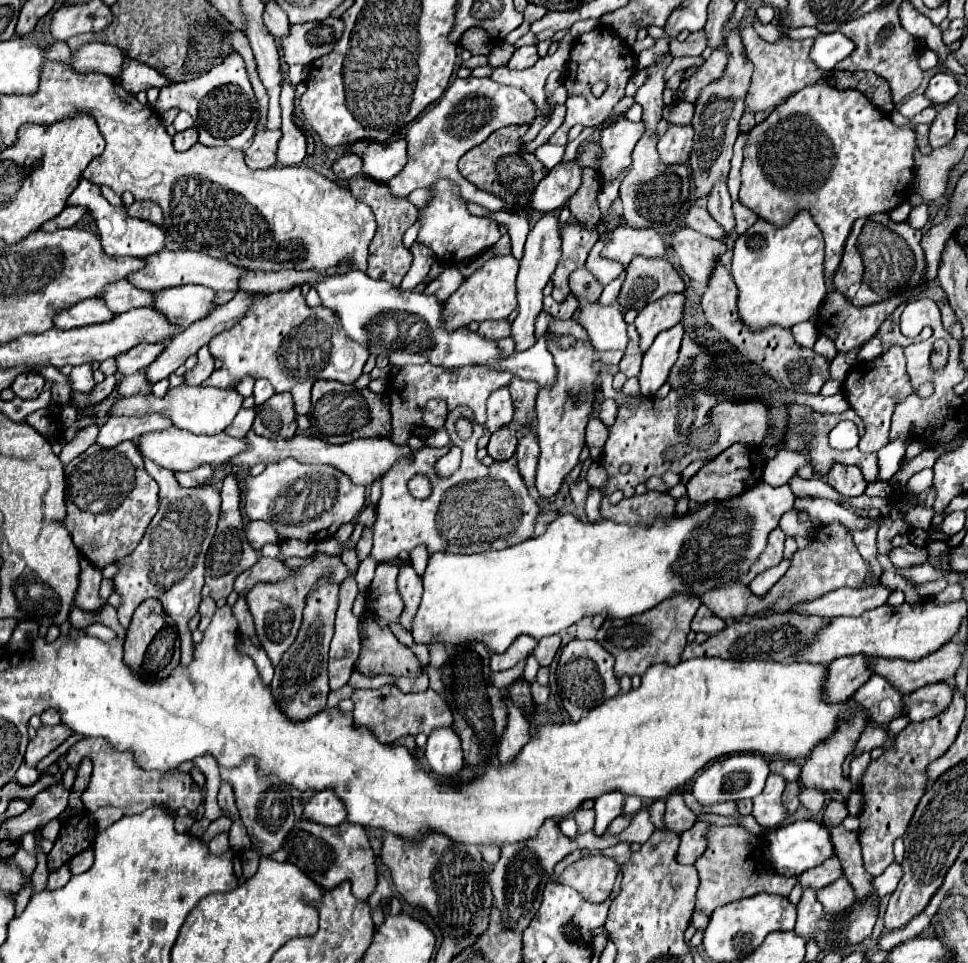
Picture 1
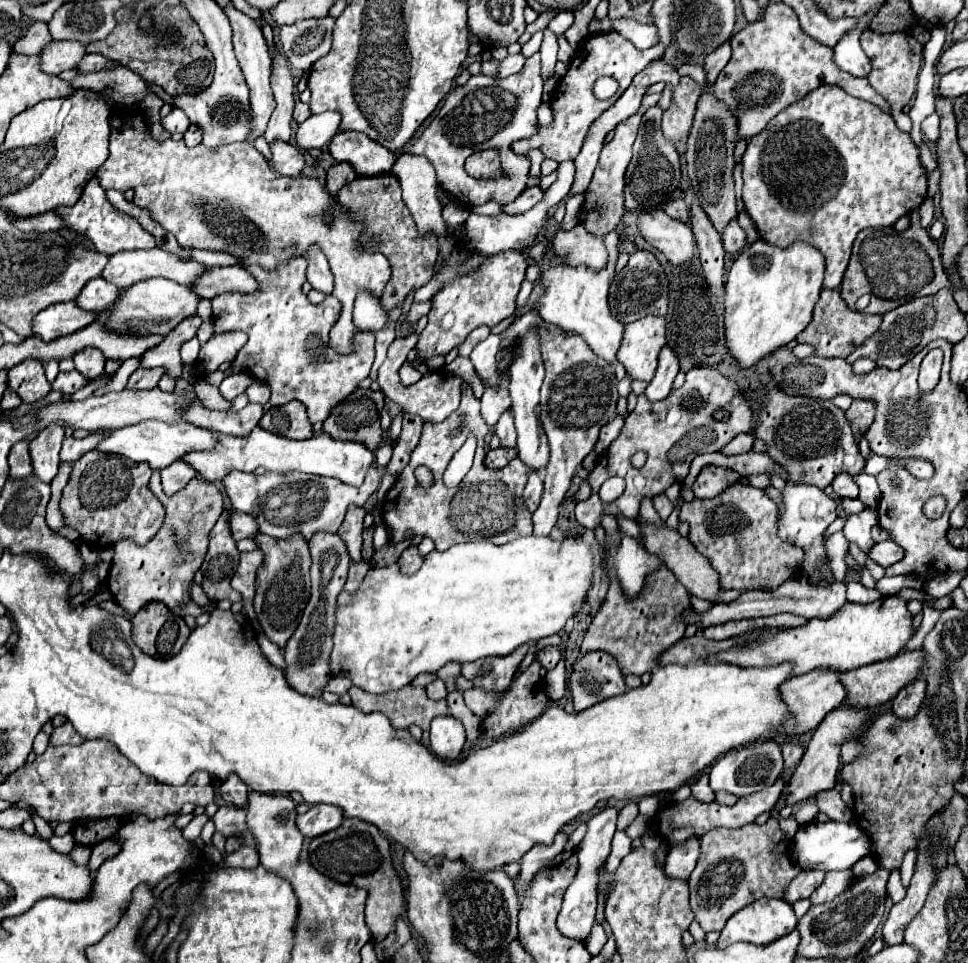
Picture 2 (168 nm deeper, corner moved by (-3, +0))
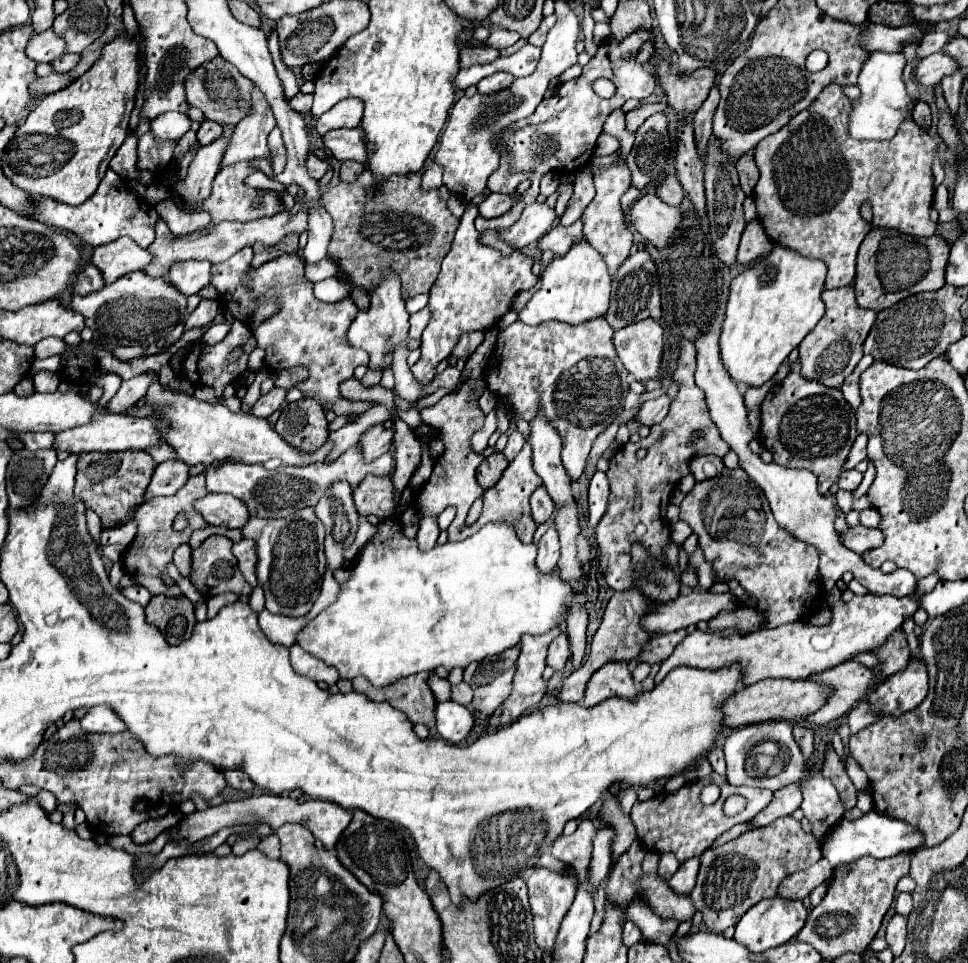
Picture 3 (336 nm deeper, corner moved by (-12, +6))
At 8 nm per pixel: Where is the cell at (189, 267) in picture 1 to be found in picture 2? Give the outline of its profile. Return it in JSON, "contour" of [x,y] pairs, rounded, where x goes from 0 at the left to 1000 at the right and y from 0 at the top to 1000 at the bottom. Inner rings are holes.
{"contour":[[[157,258],[157,260],[122,262],[122,264],[114,266],[110,278],[105,280],[105,289],[112,291],[112,293],[116,293],[116,295],[122,297],[122,299],[130,299],[130,297],[136,297],[138,293],[153,291],[153,289],[161,289],[161,287],[180,291],[180,293],[184,293],[184,295],[196,295],[200,289],[205,289],[205,285],[209,285],[211,278],[213,278],[213,276],[211,276],[211,274],[205,274],[202,270],[188,272],[188,270],[184,270],[180,264],[171,264],[169,260]]]}

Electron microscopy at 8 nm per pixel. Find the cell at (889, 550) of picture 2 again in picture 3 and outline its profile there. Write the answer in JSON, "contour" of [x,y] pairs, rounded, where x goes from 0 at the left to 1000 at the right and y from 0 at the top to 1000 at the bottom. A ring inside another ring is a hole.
{"contour":[[[883,546],[877,548],[871,557],[869,557],[871,567],[883,571],[885,575],[898,573],[900,569],[908,569],[912,567],[912,552],[910,550],[902,550],[902,548],[894,548],[894,546]]]}

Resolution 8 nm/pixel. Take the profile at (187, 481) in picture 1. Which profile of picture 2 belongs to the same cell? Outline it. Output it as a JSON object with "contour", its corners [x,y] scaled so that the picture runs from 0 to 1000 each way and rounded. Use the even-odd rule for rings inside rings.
{"contour":[[[188,478],[178,480],[174,486],[165,488],[165,498],[167,498],[169,513],[178,515],[180,511],[188,509],[200,494],[202,494],[202,488],[196,486],[192,480],[188,480]]]}

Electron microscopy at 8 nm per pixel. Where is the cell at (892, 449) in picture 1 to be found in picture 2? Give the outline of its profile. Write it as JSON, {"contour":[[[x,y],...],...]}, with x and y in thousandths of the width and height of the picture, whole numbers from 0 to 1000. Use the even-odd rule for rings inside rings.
{"contour":[[[886,492],[884,494],[884,503],[888,507],[886,519],[890,519],[895,528],[905,528],[907,519],[909,519],[909,507],[907,507],[905,496],[897,494],[897,492]]]}

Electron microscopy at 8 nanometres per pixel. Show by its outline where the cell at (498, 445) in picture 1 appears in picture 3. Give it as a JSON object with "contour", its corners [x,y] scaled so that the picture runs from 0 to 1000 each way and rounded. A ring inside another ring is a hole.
{"contour":[[[509,469],[507,474],[503,474],[497,484],[493,486],[493,498],[499,507],[507,507],[520,492],[520,488],[524,486],[526,478],[520,476],[518,469]]]}

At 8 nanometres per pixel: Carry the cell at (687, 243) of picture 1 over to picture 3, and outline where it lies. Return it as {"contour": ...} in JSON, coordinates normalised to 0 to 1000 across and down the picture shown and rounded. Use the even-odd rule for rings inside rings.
{"contour":[[[668,199],[654,212],[650,228],[656,239],[675,255],[689,258],[695,241],[704,237],[706,224],[708,222],[704,216],[695,216],[681,208],[679,201]]]}

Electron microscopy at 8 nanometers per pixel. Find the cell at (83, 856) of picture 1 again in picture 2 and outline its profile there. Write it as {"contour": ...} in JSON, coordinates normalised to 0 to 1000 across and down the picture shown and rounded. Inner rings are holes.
{"contour":[[[107,872],[107,874],[99,876],[99,879],[95,881],[95,889],[93,889],[93,895],[91,895],[91,897],[93,897],[93,903],[99,908],[101,901],[103,901],[112,891],[120,889],[122,881],[124,881],[124,876],[118,874],[118,872]]]}

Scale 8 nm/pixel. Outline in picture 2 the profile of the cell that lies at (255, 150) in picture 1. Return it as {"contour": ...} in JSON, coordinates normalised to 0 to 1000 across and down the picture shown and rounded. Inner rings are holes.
{"contour":[[[283,147],[279,150],[281,162],[283,162],[283,177],[291,183],[312,183],[314,177],[314,158],[302,150],[295,147]]]}

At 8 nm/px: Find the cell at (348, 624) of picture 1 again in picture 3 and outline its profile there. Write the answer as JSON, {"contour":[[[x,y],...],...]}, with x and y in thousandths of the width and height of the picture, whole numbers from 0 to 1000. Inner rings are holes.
{"contour":[[[379,494],[365,509],[365,519],[367,519],[367,528],[373,536],[404,534],[404,530],[410,525],[410,517],[406,515],[404,494],[398,494],[398,496]]]}

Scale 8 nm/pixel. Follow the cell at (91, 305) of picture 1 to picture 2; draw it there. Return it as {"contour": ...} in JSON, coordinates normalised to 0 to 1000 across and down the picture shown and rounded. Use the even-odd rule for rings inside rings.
{"contour":[[[76,314],[56,316],[39,324],[39,330],[35,330],[33,334],[31,349],[39,349],[45,355],[54,355],[62,349],[70,349],[76,347],[79,343],[89,341],[93,334],[97,334],[97,330],[99,330],[97,324],[81,322]]]}

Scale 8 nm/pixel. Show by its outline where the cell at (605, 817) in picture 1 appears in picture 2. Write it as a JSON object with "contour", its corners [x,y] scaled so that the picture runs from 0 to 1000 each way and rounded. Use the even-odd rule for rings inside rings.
{"contour":[[[624,839],[622,843],[614,845],[607,852],[607,864],[603,868],[603,872],[597,879],[597,908],[593,912],[593,916],[587,920],[585,928],[583,928],[583,937],[581,937],[581,945],[576,949],[576,966],[581,970],[585,970],[587,974],[605,974],[610,970],[610,964],[616,955],[616,922],[618,922],[618,903],[626,897],[628,889],[630,889],[630,874],[632,868],[636,864],[636,847],[638,841],[636,839]]]}

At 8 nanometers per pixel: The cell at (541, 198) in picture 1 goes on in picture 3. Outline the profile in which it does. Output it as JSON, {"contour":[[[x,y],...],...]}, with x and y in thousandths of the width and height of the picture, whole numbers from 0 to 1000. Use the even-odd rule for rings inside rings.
{"contour":[[[505,201],[505,204],[495,212],[495,222],[497,222],[499,226],[520,224],[520,220],[528,218],[528,212],[532,212],[532,208],[528,208],[528,204],[524,204],[524,201]]]}

